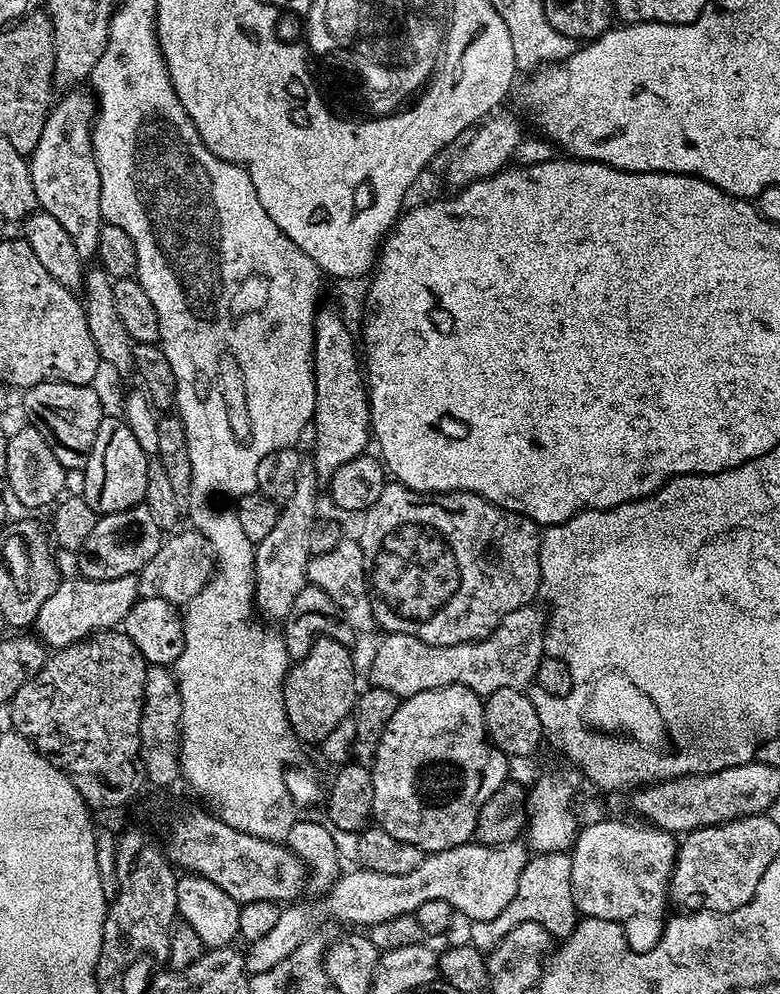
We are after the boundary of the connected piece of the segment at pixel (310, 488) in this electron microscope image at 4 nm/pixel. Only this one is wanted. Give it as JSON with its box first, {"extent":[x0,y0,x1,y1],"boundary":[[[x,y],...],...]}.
{"extent":[255,463,318,621],"boundary":[[[301,463],[298,474],[298,486],[294,486],[294,494],[280,508],[278,522],[274,522],[274,530],[255,544],[256,550],[256,594],[255,607],[268,620],[283,621],[290,614],[290,606],[294,606],[294,598],[304,589],[308,577],[308,561],[312,556],[310,550],[310,534],[316,525],[316,487],[318,481],[311,463]]]}

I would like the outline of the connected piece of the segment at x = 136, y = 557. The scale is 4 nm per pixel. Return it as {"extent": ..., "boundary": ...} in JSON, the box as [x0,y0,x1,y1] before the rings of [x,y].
{"extent":[74,506,162,580],"boundary":[[[143,506],[127,508],[121,512],[115,512],[109,516],[100,516],[94,526],[94,531],[90,533],[90,538],[86,538],[86,543],[82,545],[79,552],[75,553],[74,560],[80,567],[79,575],[85,580],[109,580],[110,578],[122,578],[123,576],[136,576],[158,554],[162,543],[162,530],[158,522],[150,515],[150,510]]]}

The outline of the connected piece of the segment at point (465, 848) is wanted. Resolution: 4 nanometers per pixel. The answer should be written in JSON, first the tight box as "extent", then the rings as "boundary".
{"extent":[244,842,529,976],"boundary":[[[469,842],[454,846],[450,850],[425,855],[424,861],[415,870],[410,870],[410,874],[378,874],[369,868],[353,867],[353,872],[345,871],[336,877],[332,887],[323,893],[324,901],[317,908],[308,909],[306,905],[300,904],[301,902],[285,907],[278,918],[278,926],[274,926],[274,930],[269,930],[265,936],[258,938],[258,942],[247,945],[244,952],[244,967],[252,976],[257,976],[278,966],[278,962],[285,960],[290,953],[298,948],[301,942],[313,935],[312,927],[315,926],[319,914],[324,913],[332,919],[342,920],[346,924],[371,926],[378,922],[386,922],[386,918],[411,916],[418,910],[418,906],[422,906],[422,902],[450,902],[453,912],[461,912],[472,921],[494,919],[515,898],[519,888],[519,878],[522,876],[523,868],[527,866],[529,859],[529,849],[520,842],[502,844],[499,848]]]}

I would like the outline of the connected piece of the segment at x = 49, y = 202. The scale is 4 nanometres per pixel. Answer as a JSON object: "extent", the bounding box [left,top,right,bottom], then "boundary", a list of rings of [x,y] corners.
{"extent":[28,90,104,262],"boundary":[[[68,90],[64,96],[55,101],[46,118],[46,126],[42,126],[42,138],[38,138],[38,146],[30,153],[28,169],[30,170],[30,182],[34,182],[34,194],[39,211],[50,214],[70,234],[70,242],[74,244],[74,250],[78,252],[81,260],[88,262],[96,255],[96,246],[100,237],[100,229],[104,215],[102,214],[102,178],[100,167],[96,161],[96,155],[92,149],[92,130],[98,101],[91,91]]]}

